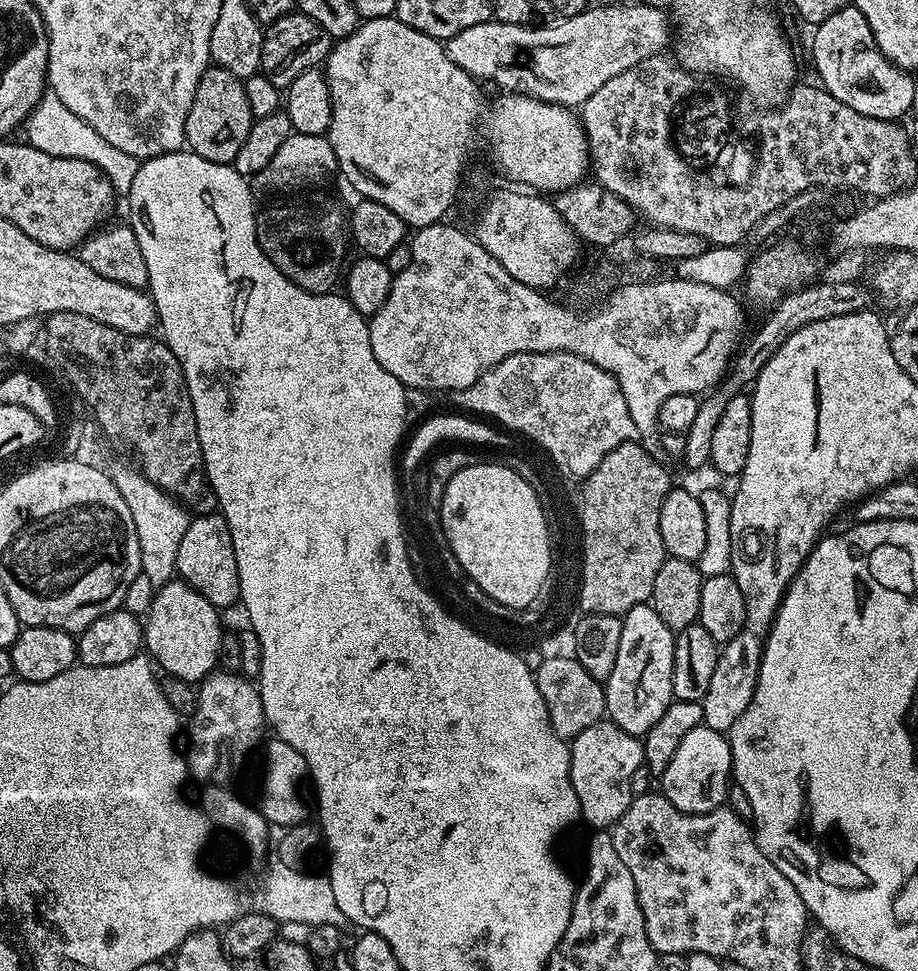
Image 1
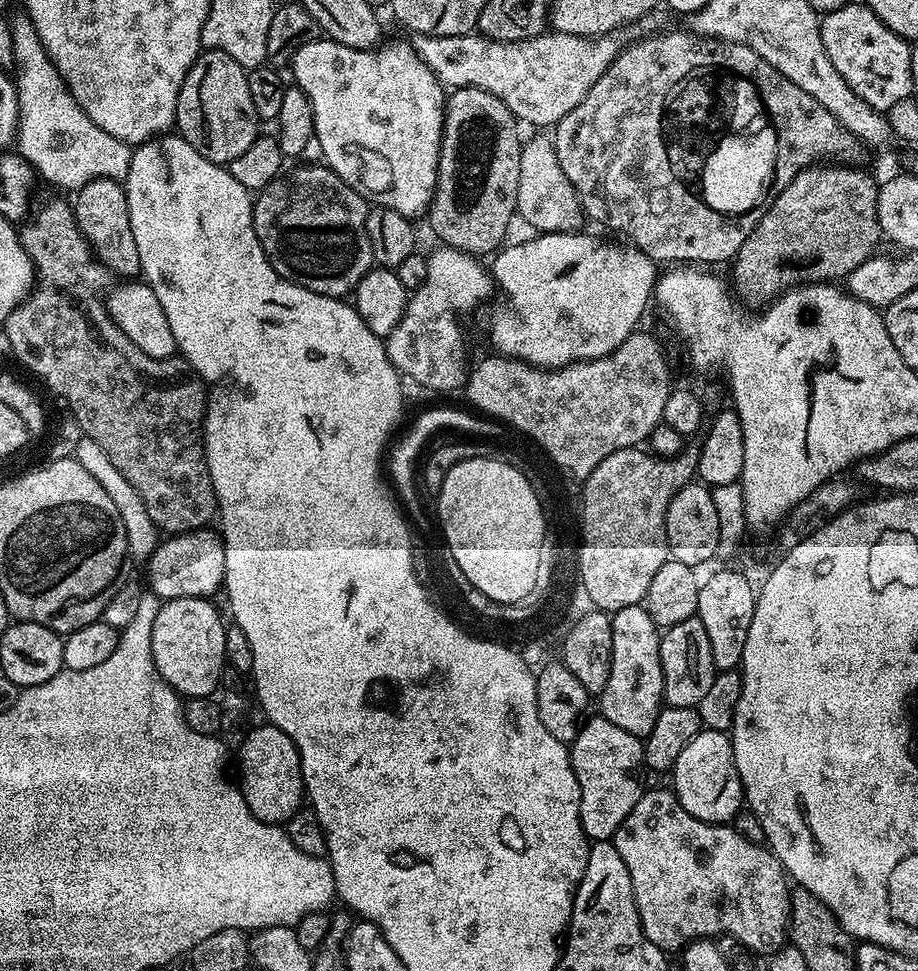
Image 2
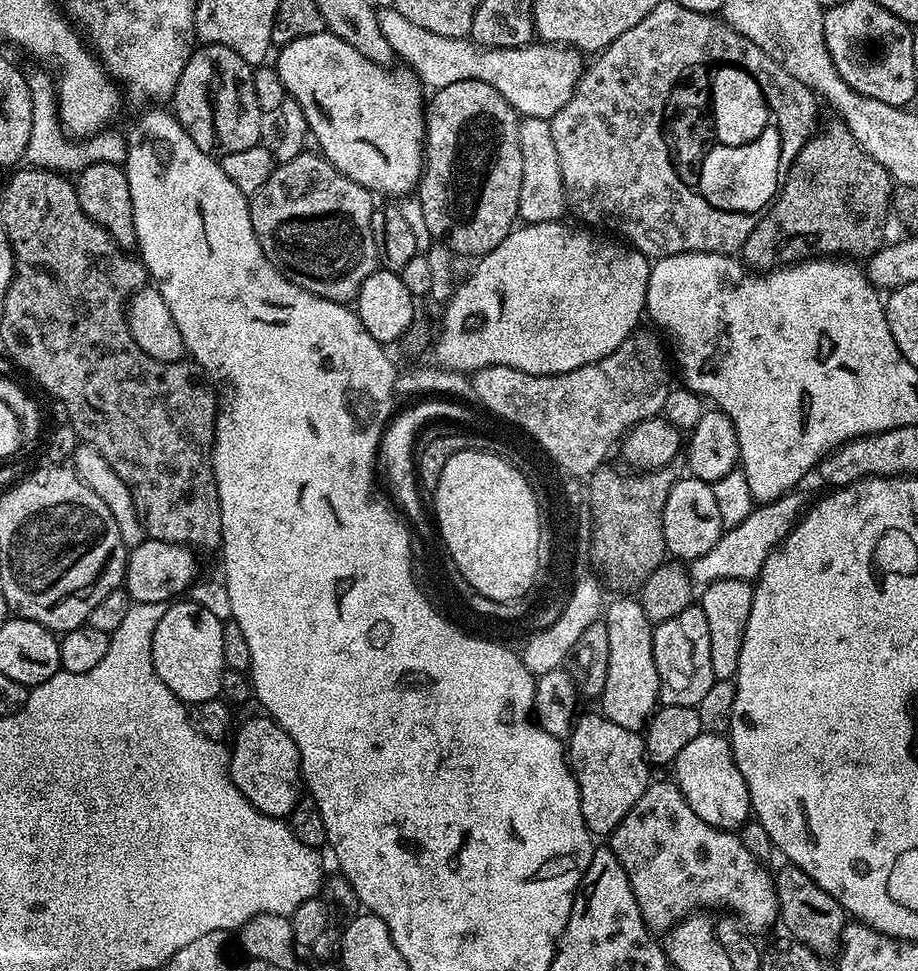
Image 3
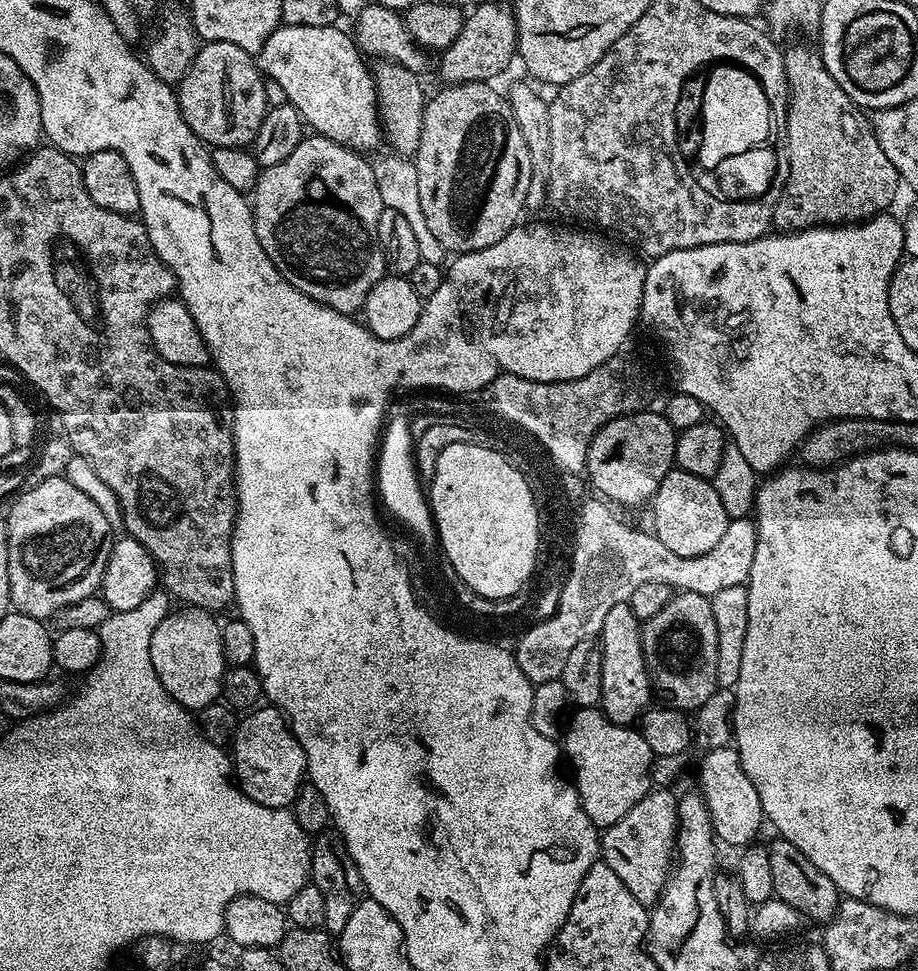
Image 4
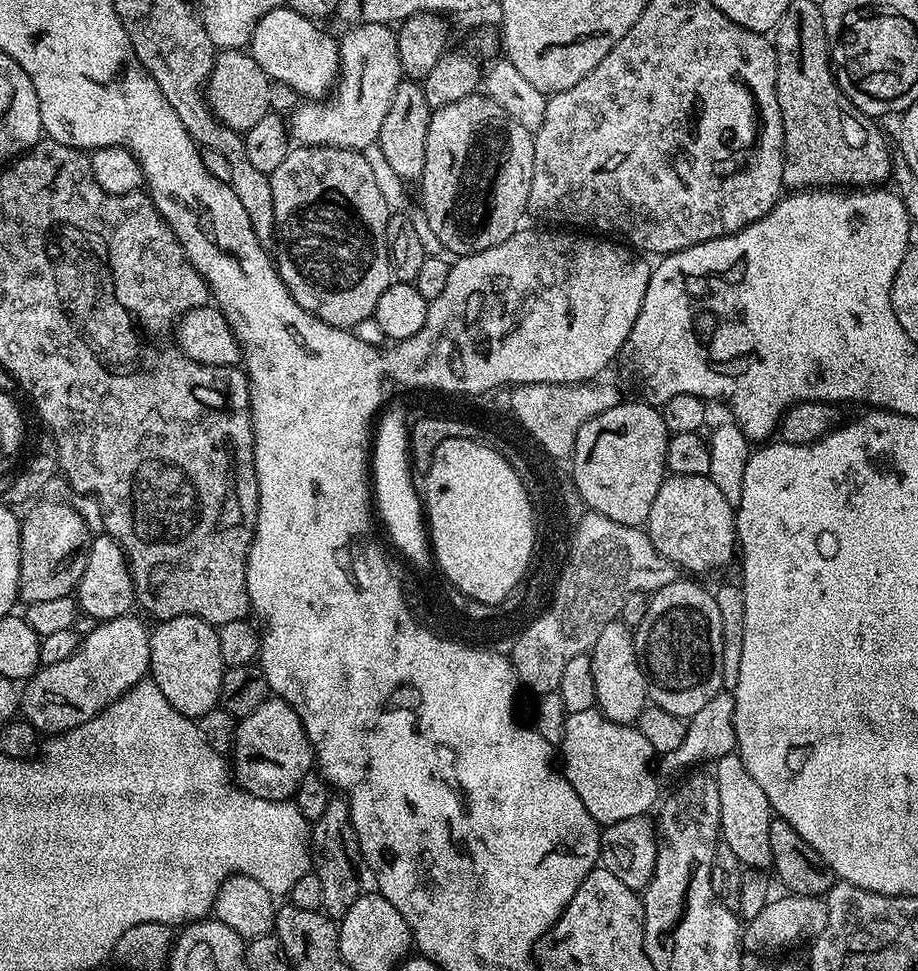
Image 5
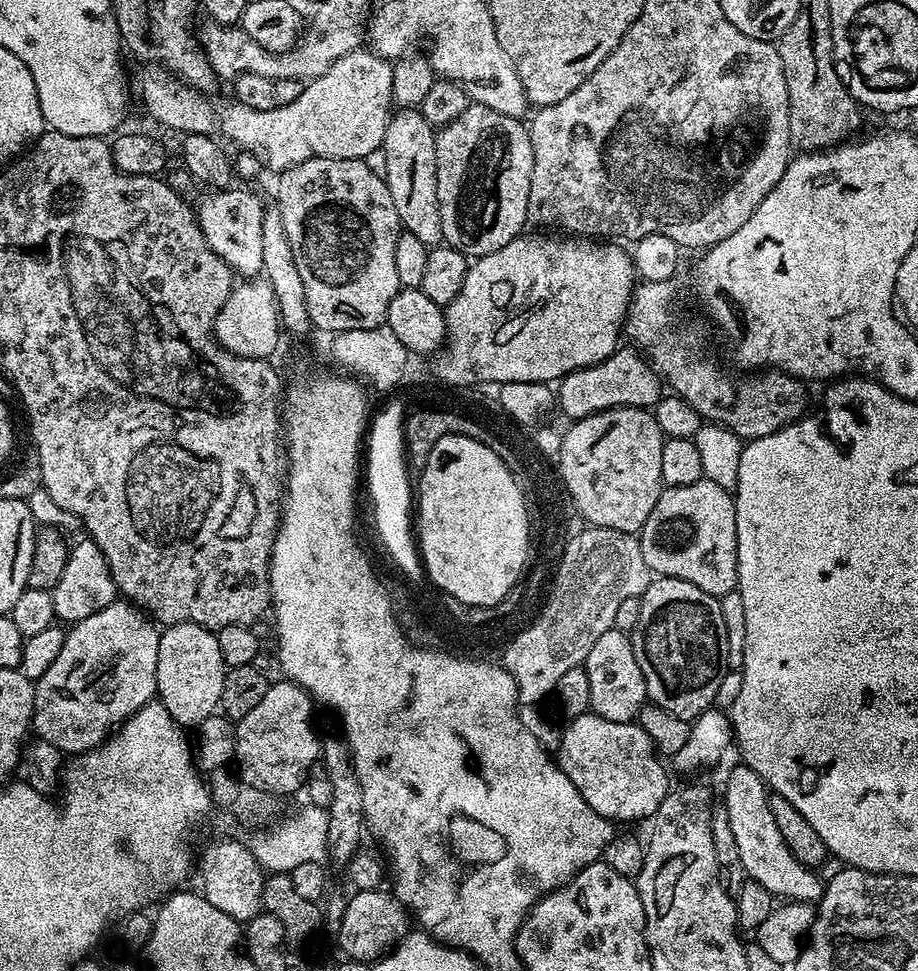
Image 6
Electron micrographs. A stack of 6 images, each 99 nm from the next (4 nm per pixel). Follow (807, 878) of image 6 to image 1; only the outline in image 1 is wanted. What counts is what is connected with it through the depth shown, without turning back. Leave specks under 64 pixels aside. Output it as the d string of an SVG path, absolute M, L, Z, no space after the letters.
M706 727L695 728L682 738L682 743L678 745L678 751L674 758L670 758L670 766L666 766L662 777L662 794L678 810L683 812L713 812L715 808L721 807L728 796L728 784L733 783L732 778L732 746L728 742L725 733L715 732Z

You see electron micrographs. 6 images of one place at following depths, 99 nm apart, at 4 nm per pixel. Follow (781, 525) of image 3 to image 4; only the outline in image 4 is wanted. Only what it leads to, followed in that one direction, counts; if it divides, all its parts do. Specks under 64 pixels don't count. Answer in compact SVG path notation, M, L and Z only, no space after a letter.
M603 498L595 499L586 501L581 506L580 512L577 511L575 513L576 535L579 537L579 548L582 548L582 552L586 550L586 554L582 554L582 556L594 556L594 562L598 562L596 556L600 552L602 554L610 554L610 558L612 558L612 552L628 552L628 558L640 558L642 554L646 554L644 556L644 581L662 582L673 590L702 594L709 598L714 594L718 594L718 590L727 590L728 587L738 586L739 584L747 585L750 566L754 562L754 546L756 545L755 519L743 516L737 520L729 520L726 531L722 533L722 539L711 550L706 550L706 554L683 556L682 554L674 554L674 550L669 550L651 531L645 530L643 532L640 528L631 528L626 521L619 520L611 512L613 509L610 507L609 501Z

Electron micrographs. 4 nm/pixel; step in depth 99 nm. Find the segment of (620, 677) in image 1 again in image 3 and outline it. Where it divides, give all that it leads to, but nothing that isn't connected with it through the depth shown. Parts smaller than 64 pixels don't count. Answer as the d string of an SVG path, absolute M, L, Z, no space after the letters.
M639 599L616 600L607 605L602 623L610 634L610 670L606 670L606 686L598 697L599 711L610 722L626 726L626 730L640 732L651 720L658 707L660 683L658 670L654 666L654 646L652 645L653 623L646 618Z

